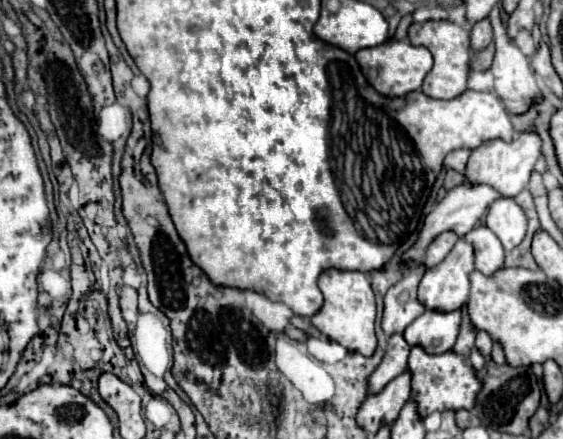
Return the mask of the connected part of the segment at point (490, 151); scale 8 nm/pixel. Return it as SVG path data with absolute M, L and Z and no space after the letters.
M532 131L518 135L510 143L500 141L500 139L486 141L484 145L472 151L464 169L464 181L470 185L490 185L502 197L516 197L528 185L530 173L538 157L540 157L540 137Z

